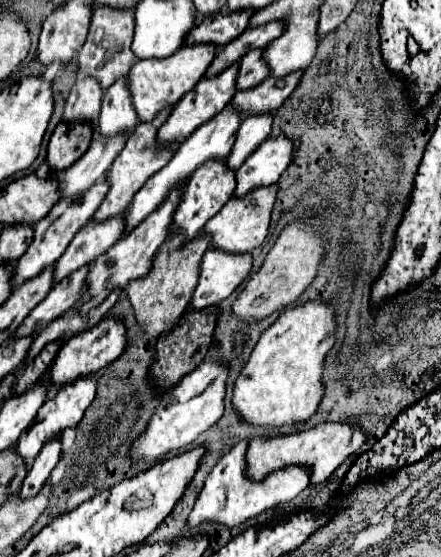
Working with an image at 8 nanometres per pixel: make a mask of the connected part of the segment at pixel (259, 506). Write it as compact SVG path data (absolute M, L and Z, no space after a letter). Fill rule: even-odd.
M243 440L243 444L233 446L209 472L205 486L199 492L195 506L187 518L187 526L195 528L203 522L215 522L221 528L233 528L251 518L261 516L267 510L275 510L285 502L291 502L301 490L309 486L309 476L305 476L305 468L283 468L281 472L265 478L265 482L261 484L245 480L245 448L247 440Z

